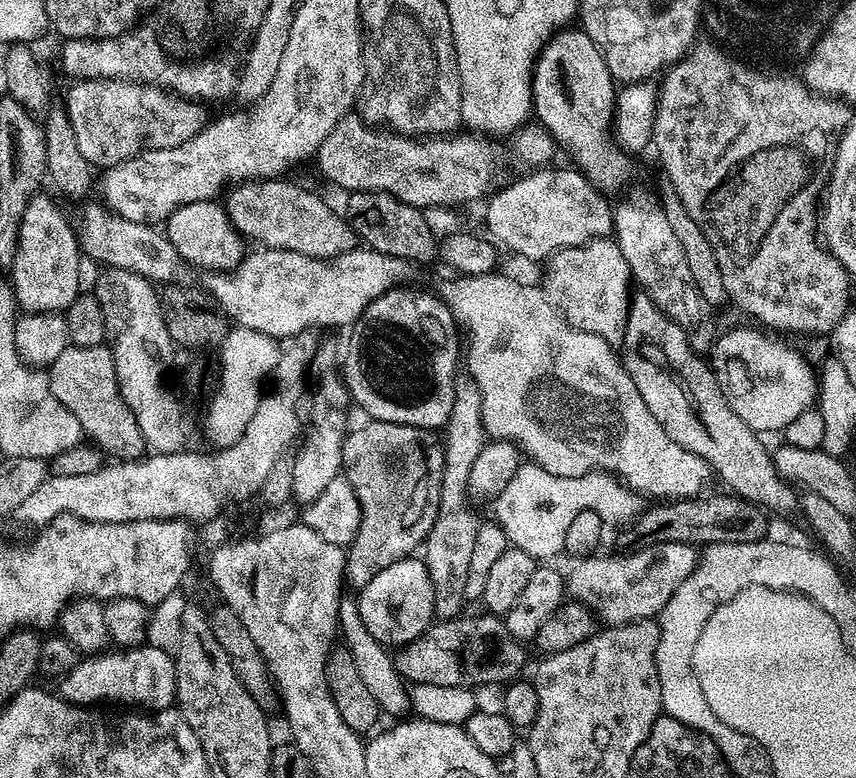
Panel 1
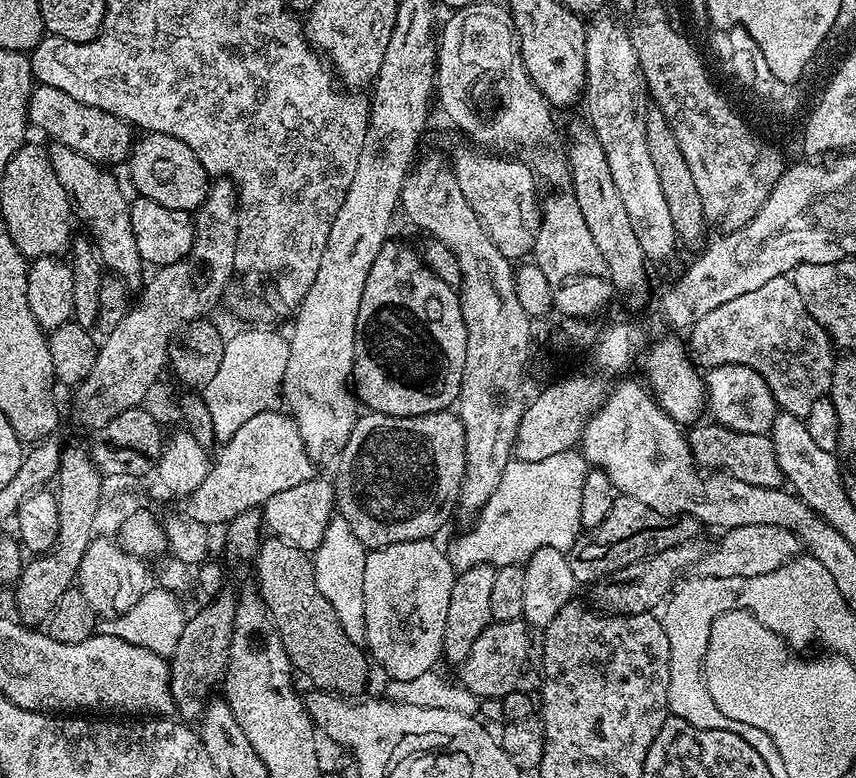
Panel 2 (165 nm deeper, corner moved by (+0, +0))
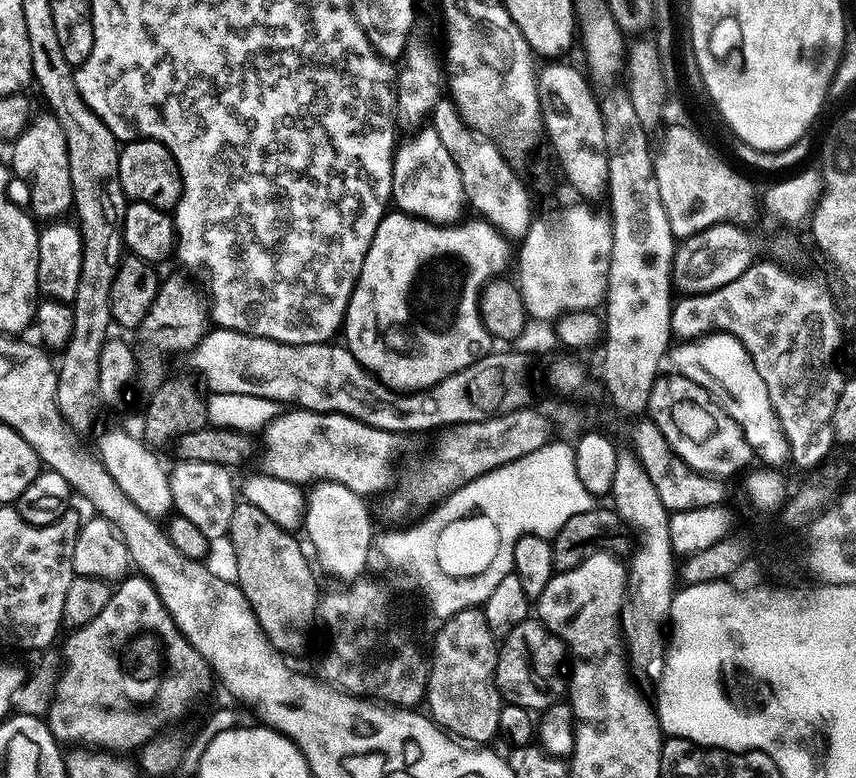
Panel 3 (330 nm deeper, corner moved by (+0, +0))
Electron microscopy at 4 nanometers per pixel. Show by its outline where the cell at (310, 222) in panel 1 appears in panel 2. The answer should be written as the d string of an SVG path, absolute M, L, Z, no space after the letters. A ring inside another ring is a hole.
M149 132L141 135L128 153L127 168L128 176L132 179L133 186L137 188L135 191L158 202L158 206L166 206L166 210L182 210L192 214L208 197L210 187L208 171L204 169L202 162L198 162L194 150L190 150L186 142L170 138L170 134Z

